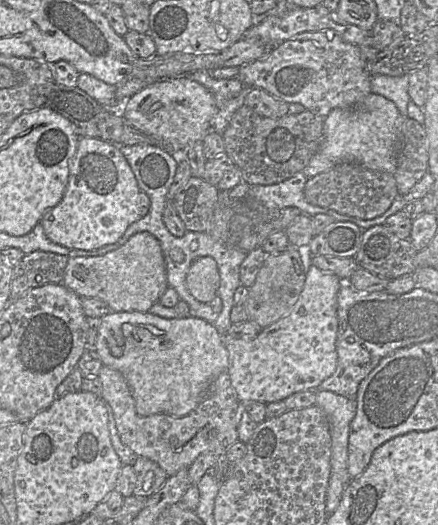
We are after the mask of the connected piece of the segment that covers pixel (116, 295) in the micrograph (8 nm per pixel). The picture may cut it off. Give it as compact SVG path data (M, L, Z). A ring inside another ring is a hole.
M148 232L132 235L124 245L101 256L69 257L62 284L79 297L104 301L111 312L148 312L169 287L162 248Z

